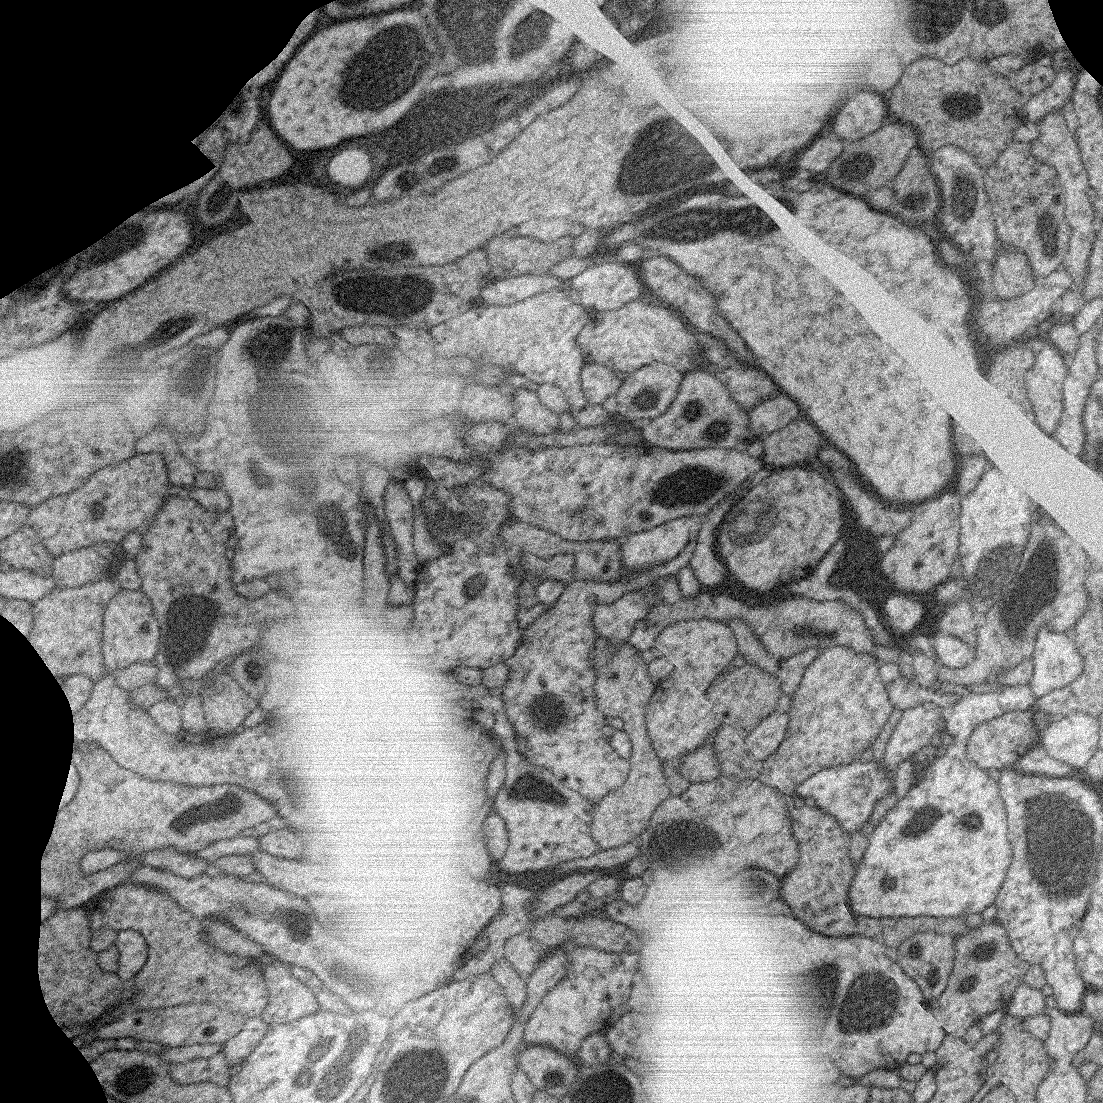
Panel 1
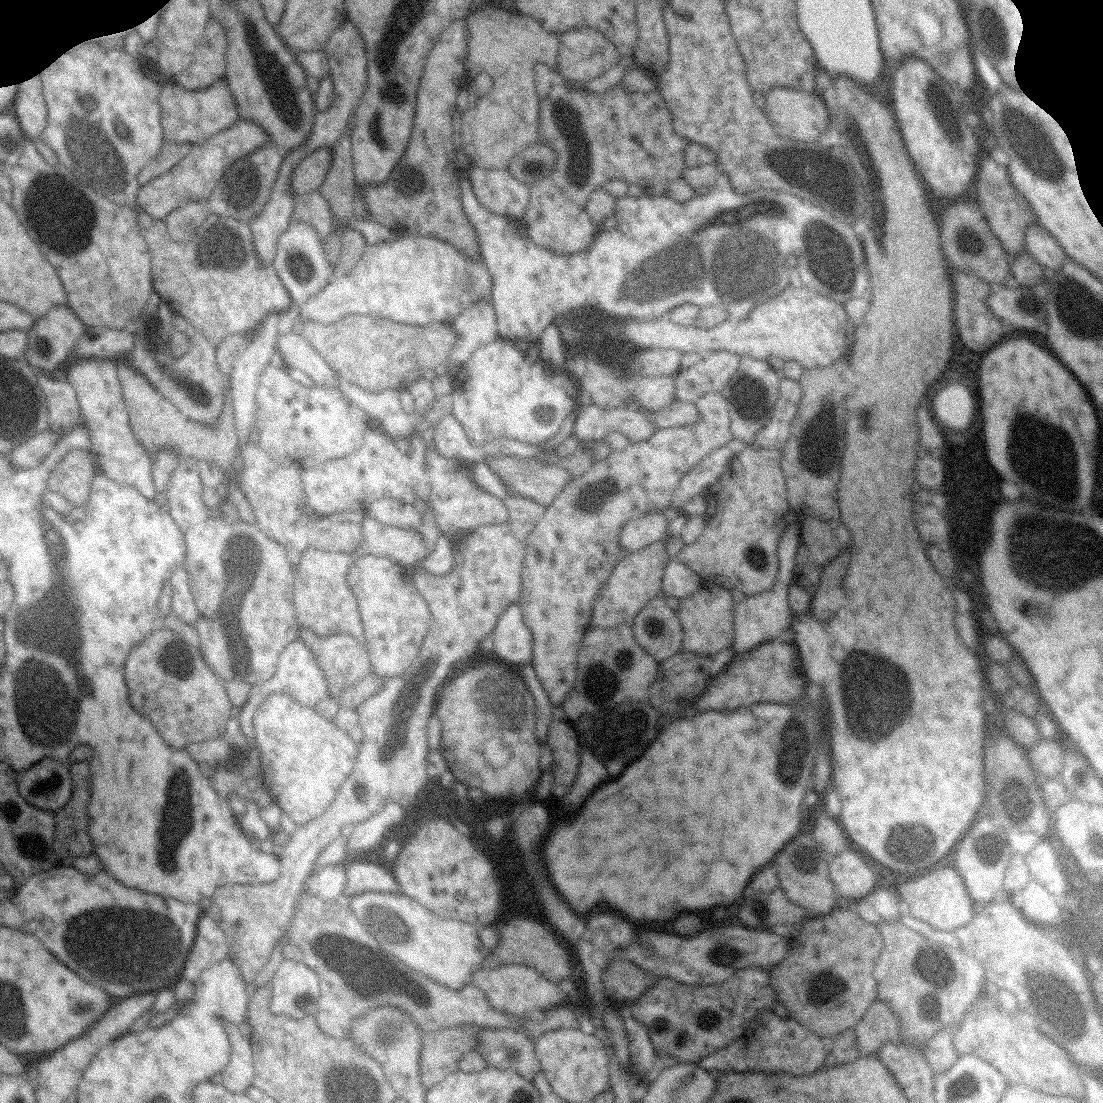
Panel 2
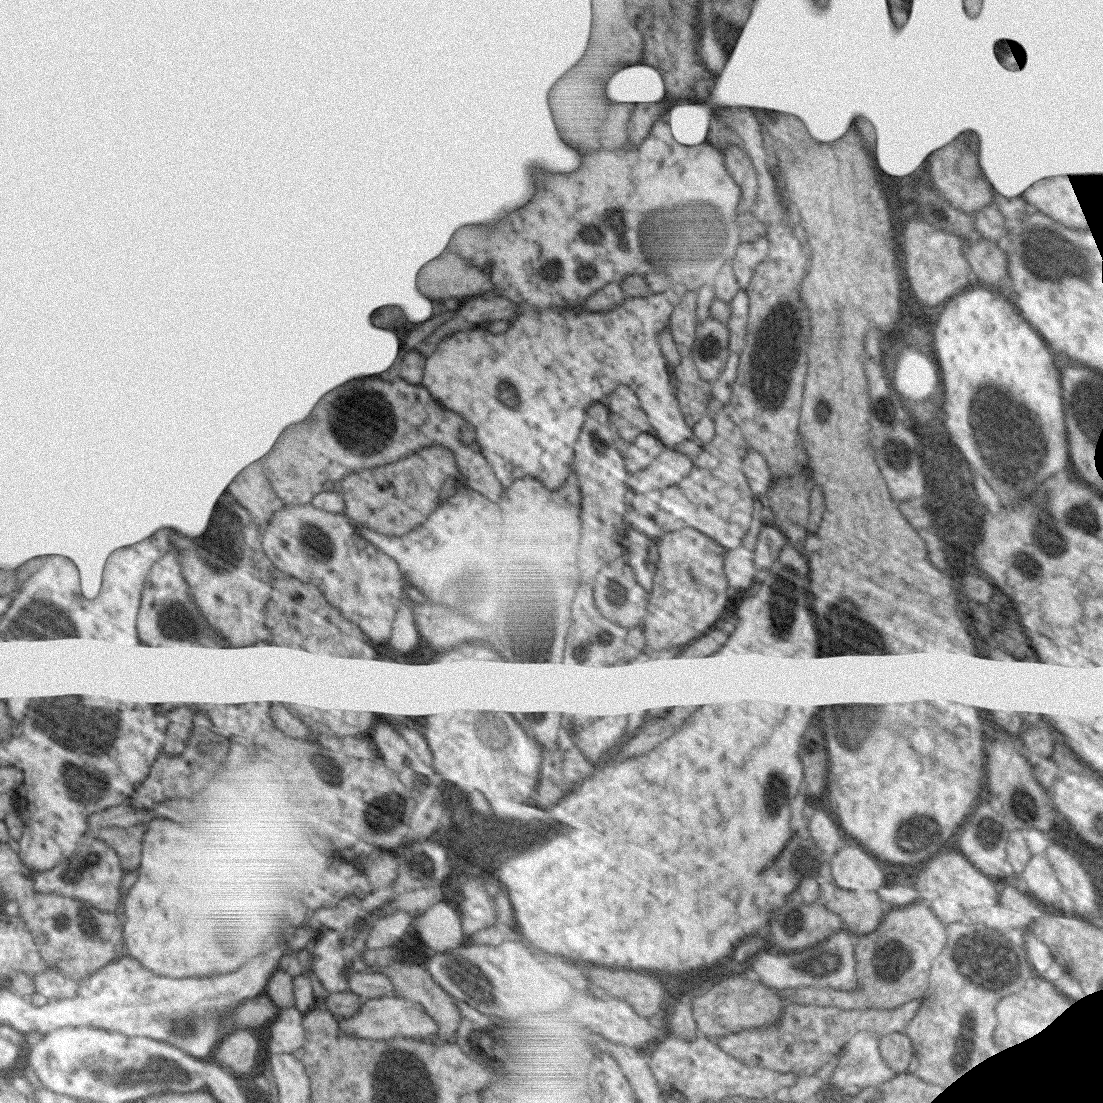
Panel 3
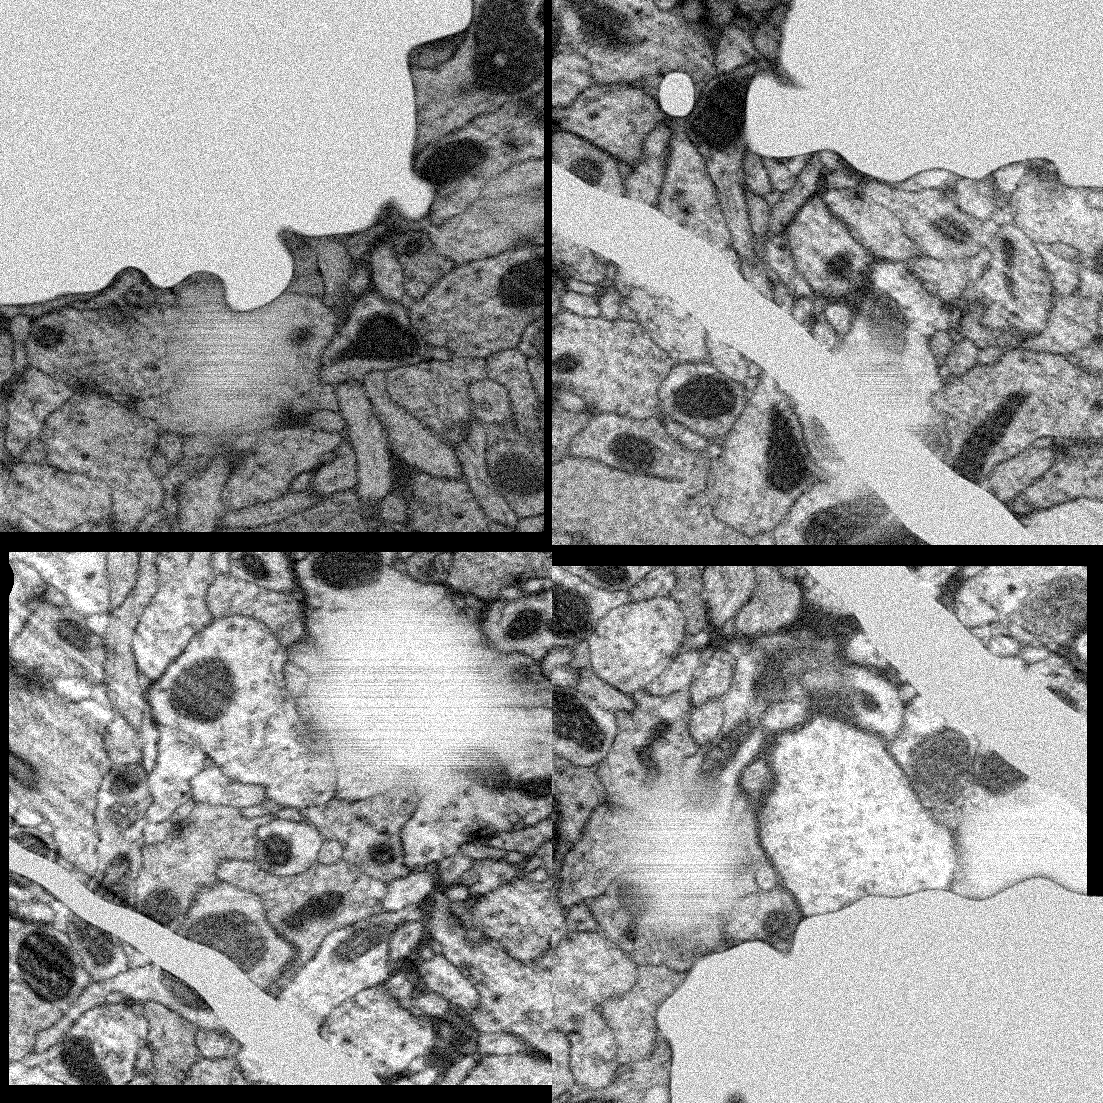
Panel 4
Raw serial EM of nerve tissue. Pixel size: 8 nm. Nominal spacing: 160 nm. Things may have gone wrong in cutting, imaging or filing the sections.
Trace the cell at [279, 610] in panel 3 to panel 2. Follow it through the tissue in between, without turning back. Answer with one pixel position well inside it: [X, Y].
[344, 661]

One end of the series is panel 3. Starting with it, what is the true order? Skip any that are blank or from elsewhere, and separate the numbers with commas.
3, 1, 2, 4

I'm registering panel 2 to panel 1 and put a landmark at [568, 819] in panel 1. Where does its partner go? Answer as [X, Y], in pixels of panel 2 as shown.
[289, 441]

